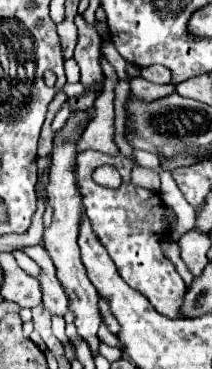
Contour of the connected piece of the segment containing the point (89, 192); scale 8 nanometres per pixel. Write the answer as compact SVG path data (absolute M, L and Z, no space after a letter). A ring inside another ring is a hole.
M84 151L78 155L76 185L80 187L86 215L92 221L92 229L108 249L112 261L118 267L120 277L132 289L142 293L160 315L166 315L168 319L178 319L180 303L184 299L186 287L182 277L174 269L172 261L164 257L160 247L162 239L166 237L164 201L156 191L132 185L130 171L132 171L132 159L124 157L122 153L106 155L100 151ZM100 165L114 165L118 169L122 177L122 185L118 189L106 189L92 181L92 173Z

